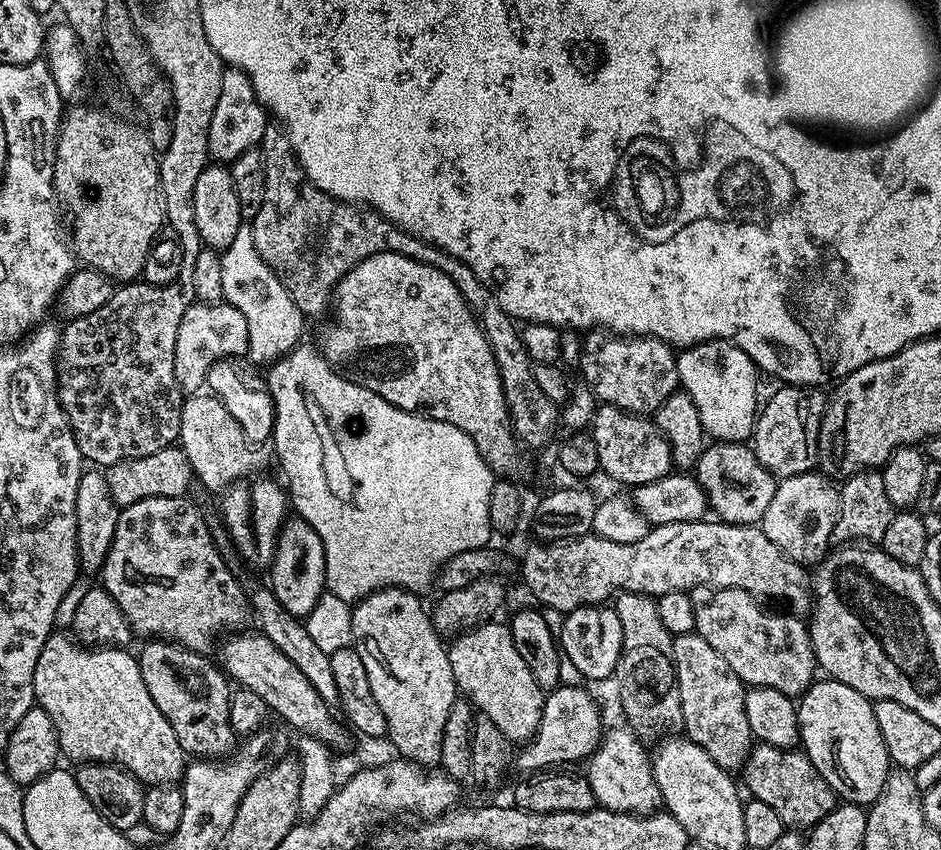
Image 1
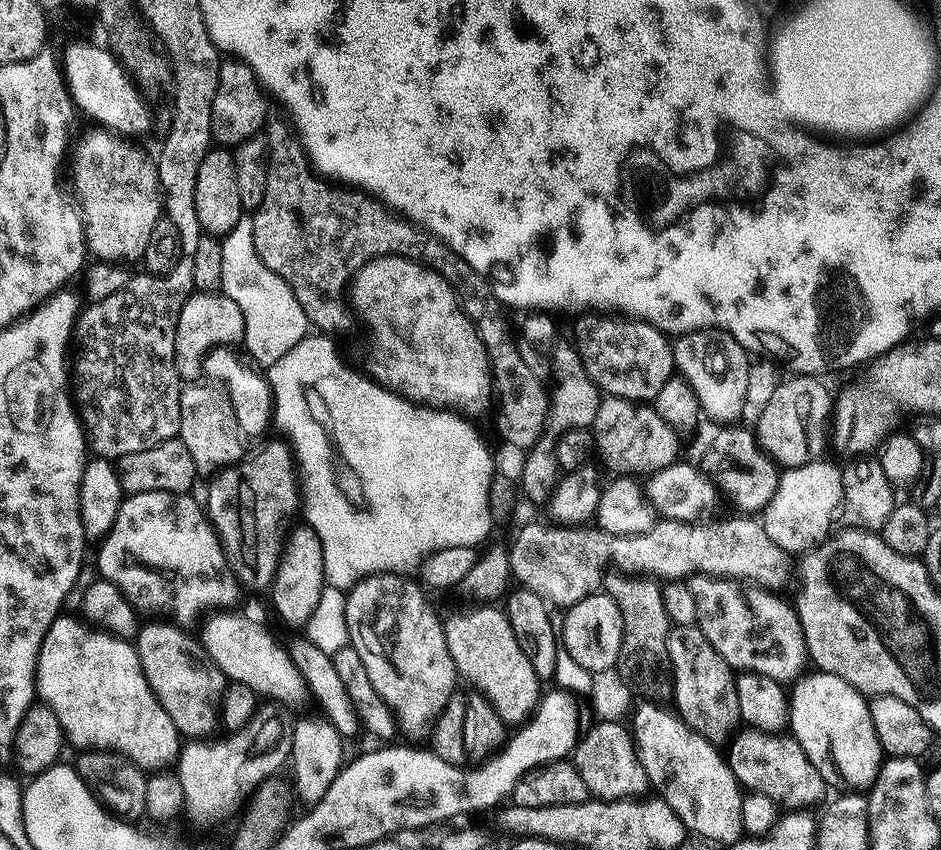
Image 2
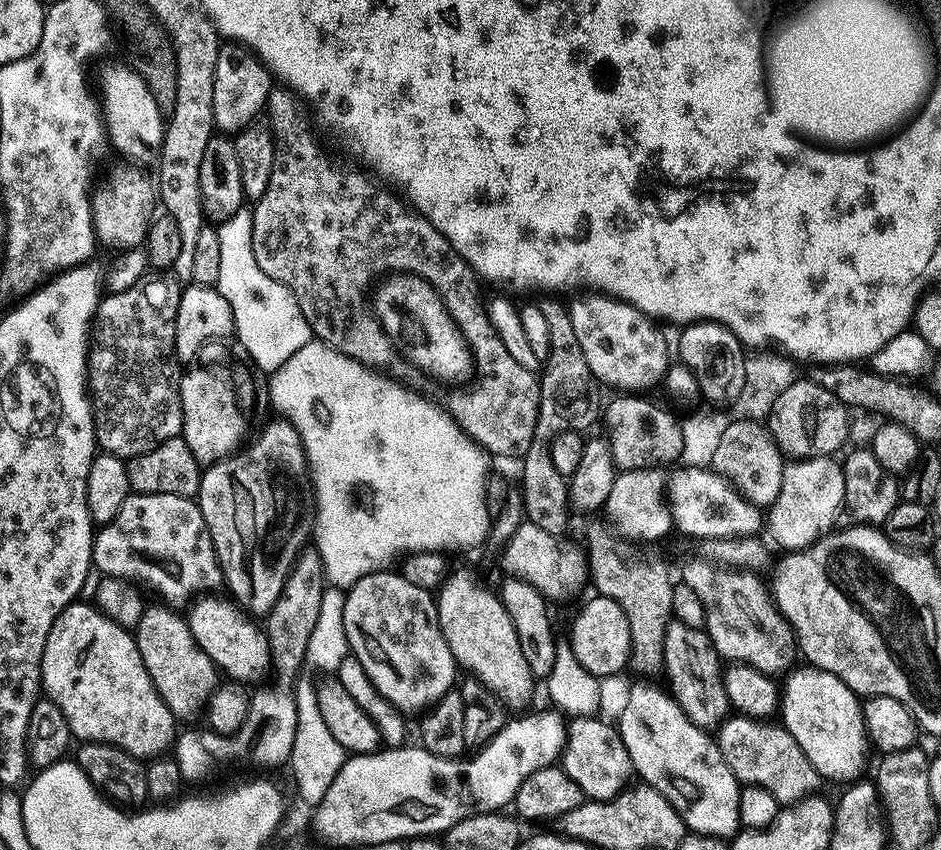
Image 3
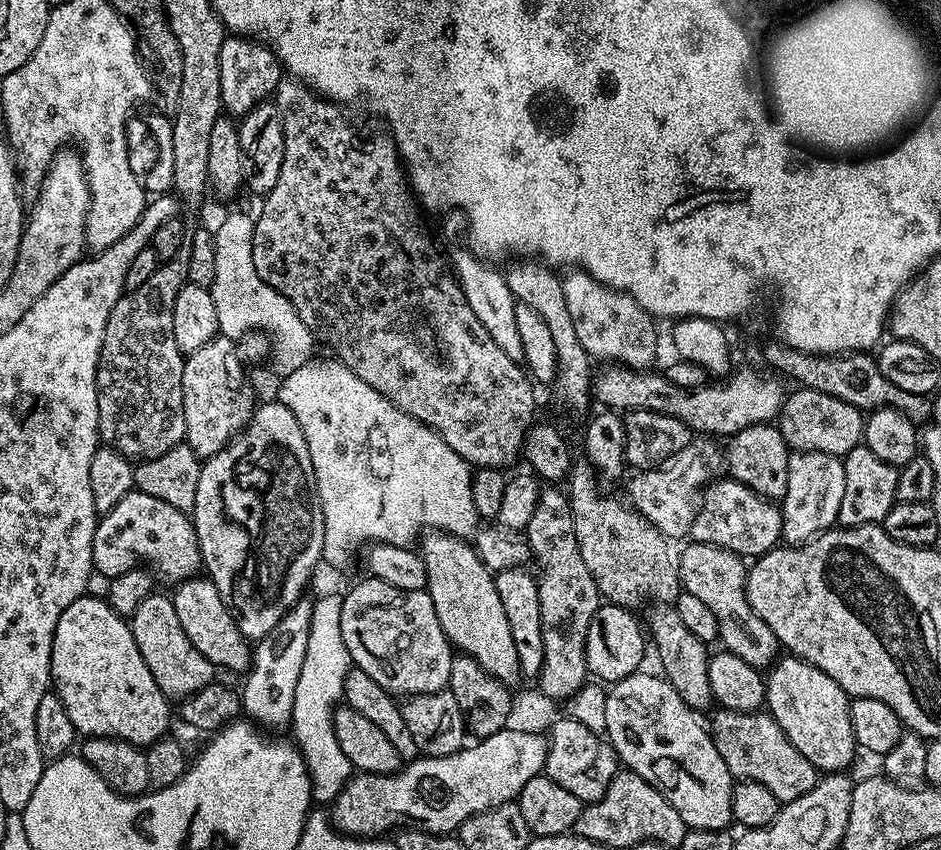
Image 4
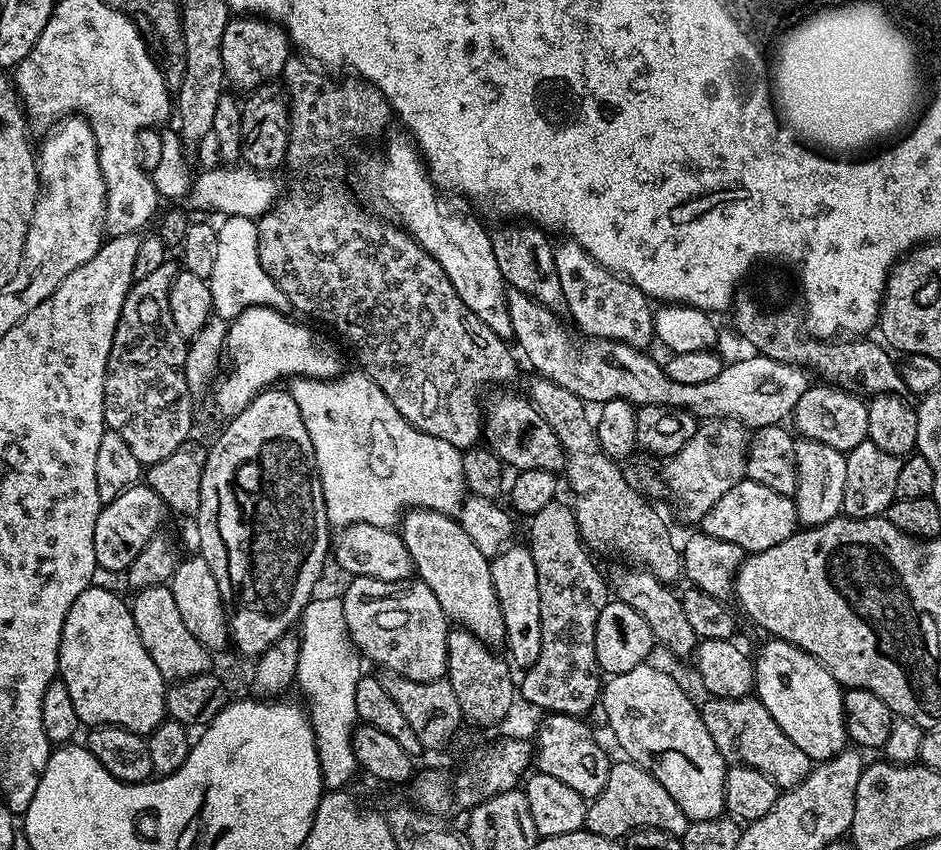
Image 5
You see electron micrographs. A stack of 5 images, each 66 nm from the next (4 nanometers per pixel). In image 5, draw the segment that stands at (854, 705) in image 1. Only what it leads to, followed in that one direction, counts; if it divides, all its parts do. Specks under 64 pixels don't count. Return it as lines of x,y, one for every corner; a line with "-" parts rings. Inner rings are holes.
765,639
760,648
760,657
755,657
756,699
770,710
774,722
813,762
823,762
845,751
849,743
844,725
844,692
842,685
834,679
806,650
785,640

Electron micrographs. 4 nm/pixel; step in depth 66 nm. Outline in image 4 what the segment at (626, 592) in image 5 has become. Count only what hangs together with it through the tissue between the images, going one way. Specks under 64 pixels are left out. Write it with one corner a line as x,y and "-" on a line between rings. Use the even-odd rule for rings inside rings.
656,602
653,604
655,605
648,612
646,628
650,633
651,643
653,640
660,647
660,664
664,667
663,675
674,686
674,690
678,690
682,702
686,702
694,710
708,707
711,709
714,701
708,673
709,645
700,640
698,634
694,634
686,626
686,622
682,622
681,615
671,603

